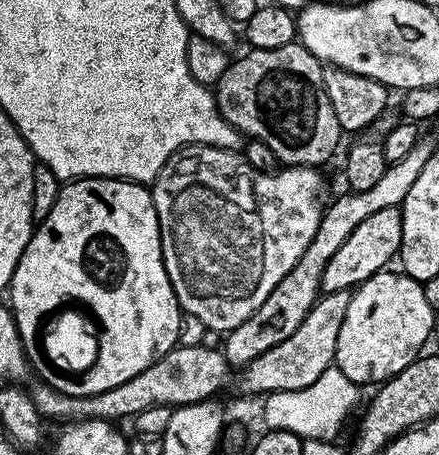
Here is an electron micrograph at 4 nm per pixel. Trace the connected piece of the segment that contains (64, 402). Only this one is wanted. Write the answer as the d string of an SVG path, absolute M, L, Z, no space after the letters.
M175 345L171 351L164 353L152 365L148 365L148 369L144 369L140 373L136 373L136 377L128 377L128 381L124 381L124 385L116 385L116 389L108 389L104 393L96 393L95 395L65 395L50 387L47 383L35 382L35 387L29 388L32 401L36 405L39 415L49 417L49 415L70 415L75 420L80 419L108 419L111 421L119 421L125 417L132 417L136 413L140 413L144 409L152 407L182 407L185 403L205 403L213 400L214 395L226 383L226 373L230 371L230 367L226 361L223 352L216 346L214 347L182 347L183 345Z

